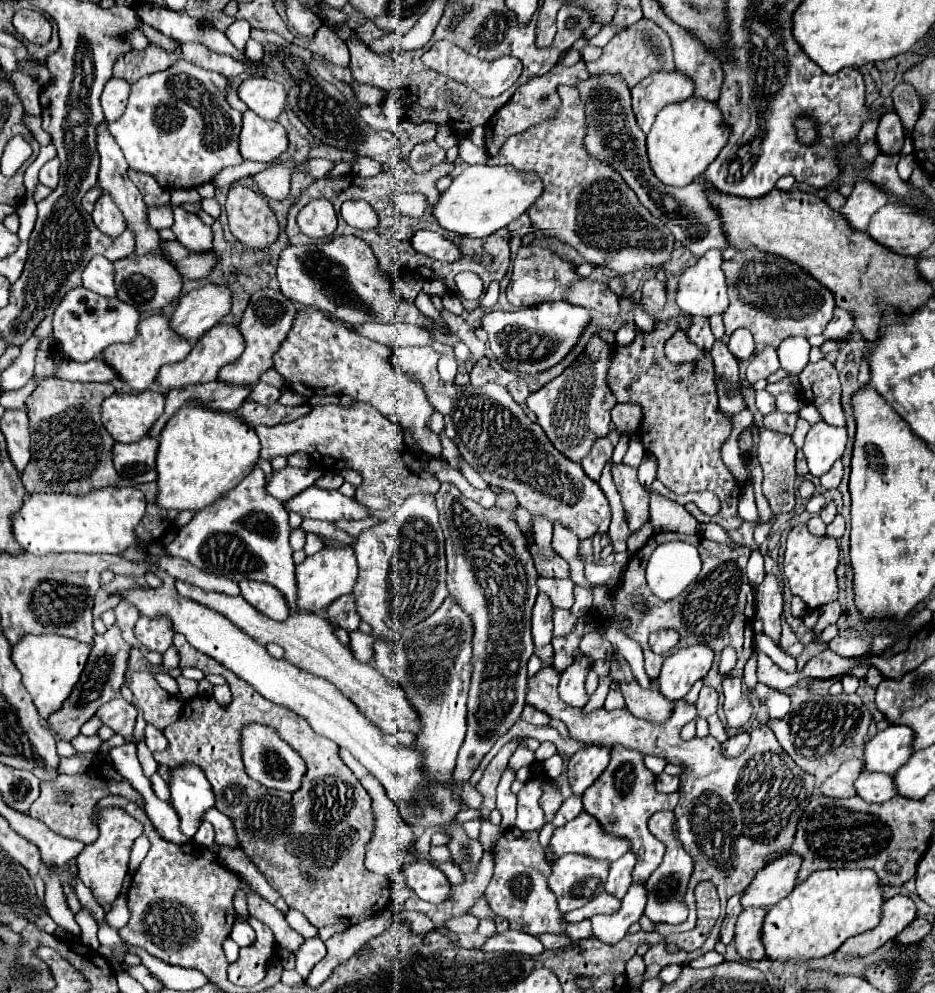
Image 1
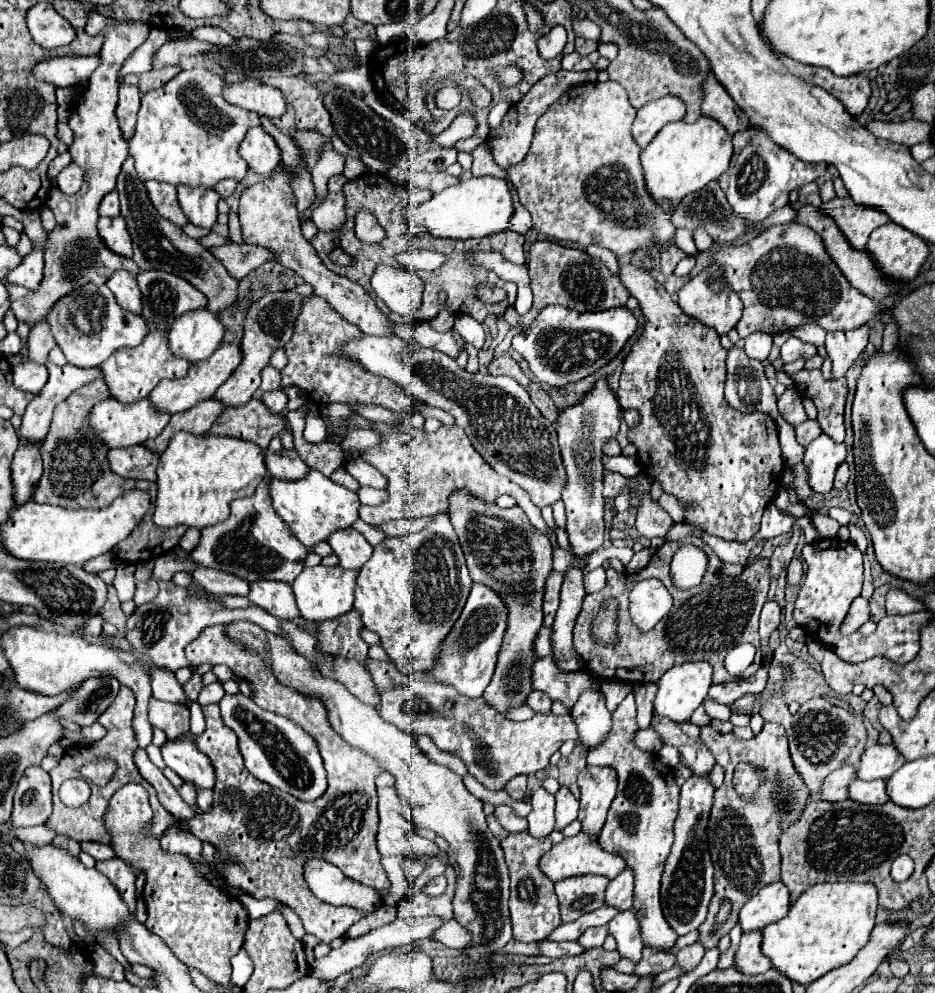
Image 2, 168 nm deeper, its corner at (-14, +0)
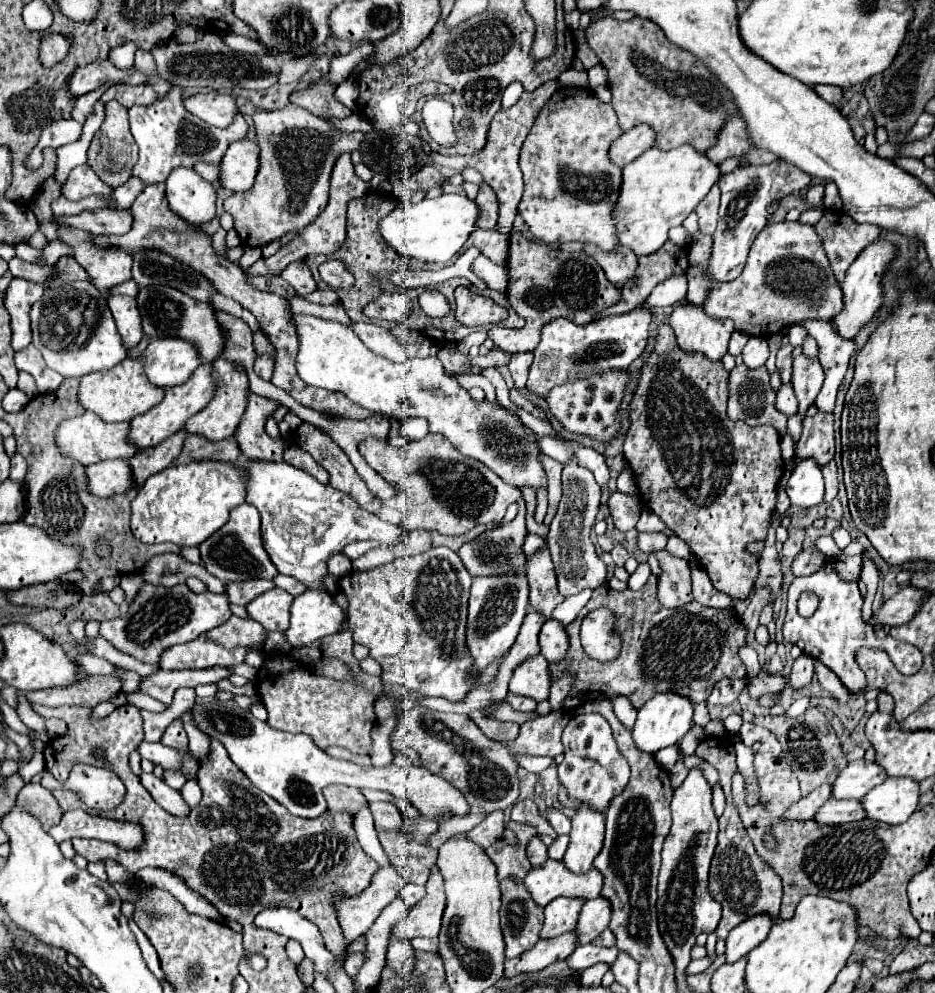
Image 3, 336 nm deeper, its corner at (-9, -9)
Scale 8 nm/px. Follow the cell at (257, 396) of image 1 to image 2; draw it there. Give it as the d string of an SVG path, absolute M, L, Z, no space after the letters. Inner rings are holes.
M266 365L262 369L262 385L260 385L262 391L276 391L280 389L280 371L274 369L272 365Z

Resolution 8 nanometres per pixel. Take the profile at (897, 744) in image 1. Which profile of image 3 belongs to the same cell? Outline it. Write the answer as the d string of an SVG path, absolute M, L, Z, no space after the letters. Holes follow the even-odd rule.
M855 760L855 762L849 762L847 768L837 776L833 784L833 796L861 800L869 790L873 790L885 780L887 780L887 774L883 766L879 766L877 762Z

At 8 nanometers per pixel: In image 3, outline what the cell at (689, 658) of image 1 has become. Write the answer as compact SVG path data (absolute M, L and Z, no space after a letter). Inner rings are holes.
M661 692L661 694L655 694L651 700L647 700L641 708L639 708L639 714L637 714L637 722L633 726L633 738L635 738L635 746L643 752L657 752L661 748L667 748L667 746L673 746L677 744L687 732L689 728L693 726L693 708L695 704L679 694L679 692Z

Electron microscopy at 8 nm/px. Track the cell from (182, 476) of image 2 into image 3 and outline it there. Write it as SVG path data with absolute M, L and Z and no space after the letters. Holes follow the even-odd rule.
M189 462L169 466L153 474L137 490L131 502L133 536L145 544L173 542L177 546L199 546L227 520L229 510L245 502L247 474L231 462Z

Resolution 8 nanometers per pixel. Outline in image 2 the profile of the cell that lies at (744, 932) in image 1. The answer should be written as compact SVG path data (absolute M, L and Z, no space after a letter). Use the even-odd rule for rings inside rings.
M762 931L744 933L740 947L734 955L734 969L744 975L760 975L770 969L770 959L762 955L760 951L762 943Z

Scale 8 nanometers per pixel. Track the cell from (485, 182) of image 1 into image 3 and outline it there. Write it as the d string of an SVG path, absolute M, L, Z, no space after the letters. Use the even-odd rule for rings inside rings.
M441 194L437 198L425 198L419 204L399 206L379 222L379 232L385 242L401 256L413 256L427 262L447 262L467 242L471 232L477 230L481 208L465 194Z

